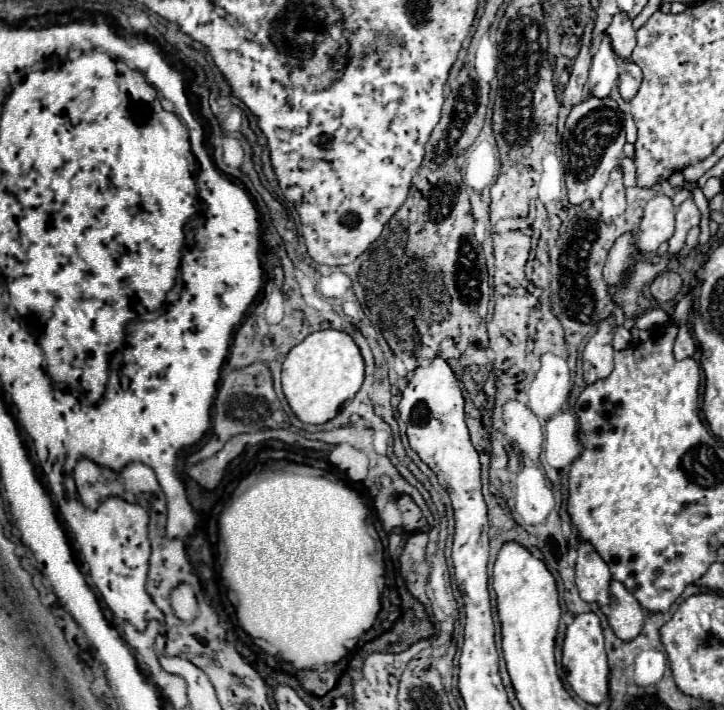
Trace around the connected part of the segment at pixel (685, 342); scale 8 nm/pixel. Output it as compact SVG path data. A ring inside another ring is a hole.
M679 327L679 335L675 339L675 347L673 347L673 355L677 357L677 361L691 357L695 353L695 341L689 333L687 327Z

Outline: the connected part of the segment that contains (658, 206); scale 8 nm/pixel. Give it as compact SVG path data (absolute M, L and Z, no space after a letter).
M657 195L643 209L643 219L637 229L637 251L655 253L657 247L671 239L675 229L675 207L669 197Z

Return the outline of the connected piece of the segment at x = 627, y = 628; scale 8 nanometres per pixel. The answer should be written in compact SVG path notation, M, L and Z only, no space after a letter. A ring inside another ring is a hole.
M617 581L611 583L611 605L607 609L607 621L613 633L623 641L633 641L633 637L641 633L641 625L645 623L645 611L625 589L625 585Z

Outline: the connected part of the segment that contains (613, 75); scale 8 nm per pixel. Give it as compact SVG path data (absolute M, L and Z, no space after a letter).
M607 37L601 39L599 49L593 57L593 65L589 71L589 91L593 97L607 97L613 89L613 85L619 79L619 67L617 67L617 55L611 49L611 43Z

